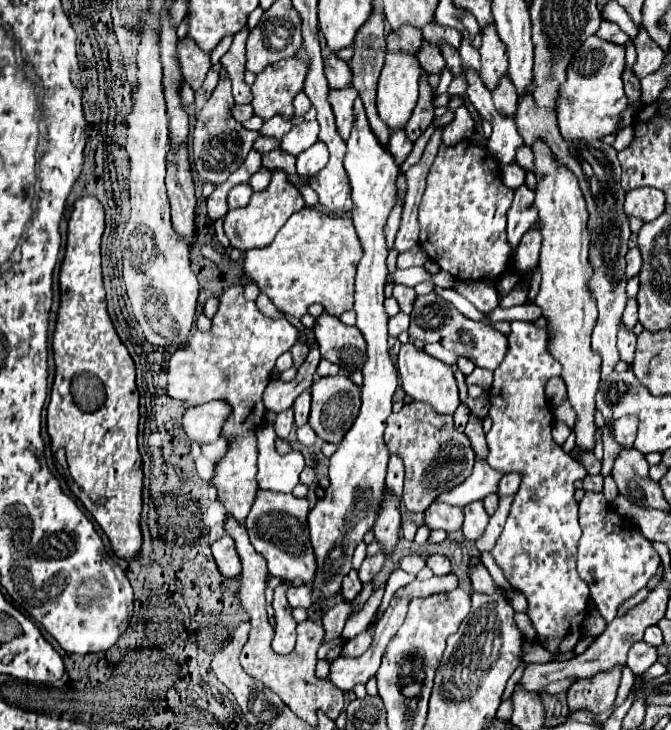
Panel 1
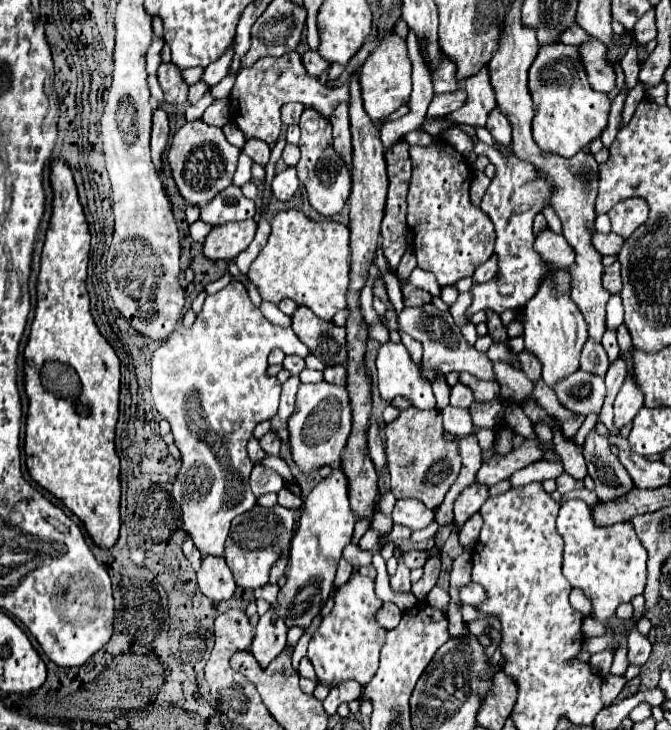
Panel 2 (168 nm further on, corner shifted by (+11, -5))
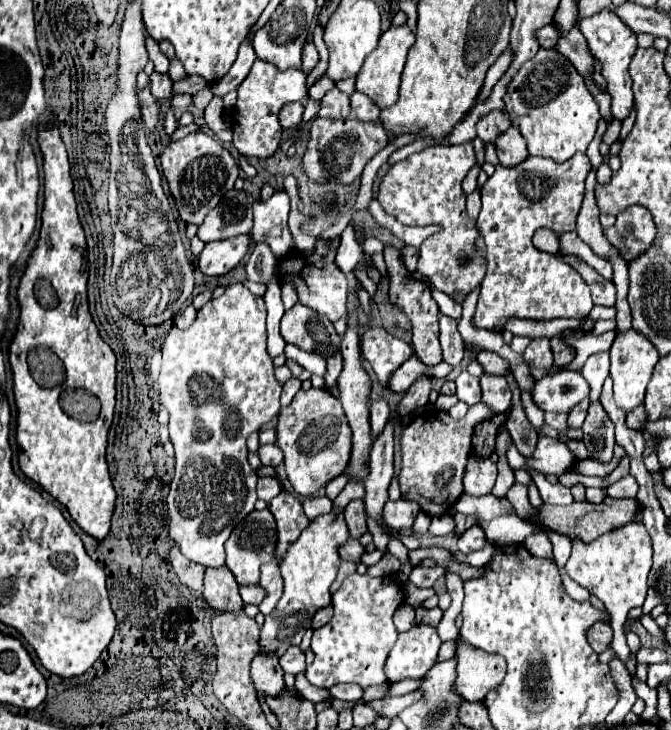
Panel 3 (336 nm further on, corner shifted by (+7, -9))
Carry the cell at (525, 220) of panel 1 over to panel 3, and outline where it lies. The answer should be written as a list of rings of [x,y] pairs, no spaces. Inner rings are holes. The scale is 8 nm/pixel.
[[[441,315],[441,347],[443,361],[449,365],[459,365],[465,353],[463,337],[457,331],[457,321],[449,315]]]

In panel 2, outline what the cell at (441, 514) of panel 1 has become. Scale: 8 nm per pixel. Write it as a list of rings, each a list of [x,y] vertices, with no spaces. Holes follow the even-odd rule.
[[[399,499],[393,507],[391,517],[393,517],[393,523],[405,525],[417,531],[427,527],[435,519],[435,513],[429,511],[419,499]]]

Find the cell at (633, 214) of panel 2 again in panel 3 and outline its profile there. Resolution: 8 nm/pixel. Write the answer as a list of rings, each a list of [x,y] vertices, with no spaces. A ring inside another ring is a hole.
[[[631,205],[617,215],[613,227],[605,231],[605,237],[631,261],[643,253],[655,239],[655,223],[649,211],[641,205]]]

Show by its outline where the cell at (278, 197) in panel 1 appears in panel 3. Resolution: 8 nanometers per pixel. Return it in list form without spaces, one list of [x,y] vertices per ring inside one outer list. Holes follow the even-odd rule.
[[[235,235],[223,241],[207,243],[199,255],[199,267],[205,275],[225,275],[237,267],[249,251],[249,235]]]

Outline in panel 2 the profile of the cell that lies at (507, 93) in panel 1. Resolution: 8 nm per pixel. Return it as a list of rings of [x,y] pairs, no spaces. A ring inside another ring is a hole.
[[[495,109],[489,119],[487,119],[487,129],[493,137],[493,141],[499,145],[499,147],[509,147],[511,145],[511,127],[509,127],[509,121],[505,119],[505,115],[501,115],[499,109]]]

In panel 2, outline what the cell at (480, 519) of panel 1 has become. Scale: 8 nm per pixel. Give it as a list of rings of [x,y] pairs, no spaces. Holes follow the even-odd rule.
[[[473,481],[467,489],[463,489],[455,499],[455,527],[461,527],[473,513],[477,513],[481,503],[485,503],[487,495],[489,487],[477,481]]]

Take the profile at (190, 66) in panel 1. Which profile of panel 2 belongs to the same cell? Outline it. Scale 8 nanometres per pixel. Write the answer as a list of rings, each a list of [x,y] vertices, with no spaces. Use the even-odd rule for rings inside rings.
[[[161,63],[157,69],[157,79],[163,89],[163,97],[171,105],[187,101],[187,83],[181,79],[181,69],[173,63]]]

